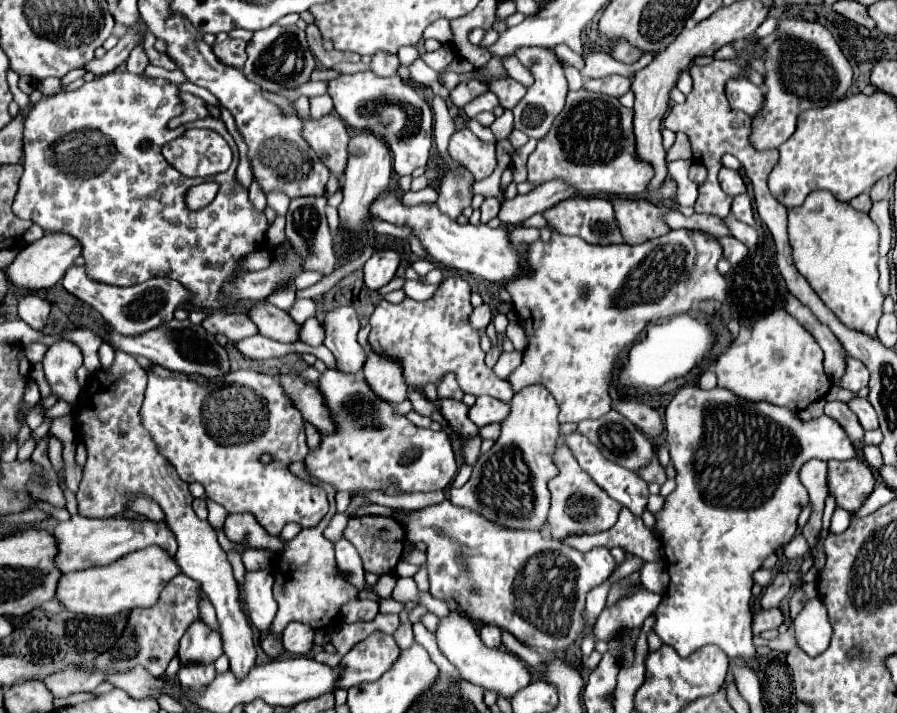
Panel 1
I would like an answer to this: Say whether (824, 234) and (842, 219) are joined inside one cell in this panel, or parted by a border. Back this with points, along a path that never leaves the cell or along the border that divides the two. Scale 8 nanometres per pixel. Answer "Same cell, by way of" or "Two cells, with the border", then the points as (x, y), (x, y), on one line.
Same cell, by way of (832, 226)

